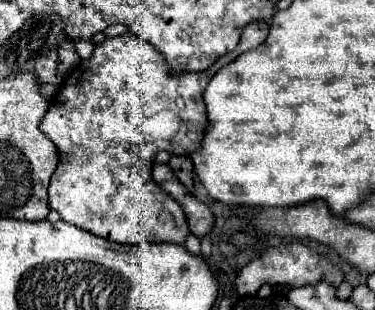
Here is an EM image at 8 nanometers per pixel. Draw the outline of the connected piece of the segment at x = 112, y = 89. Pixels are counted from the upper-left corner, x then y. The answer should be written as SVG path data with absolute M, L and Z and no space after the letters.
M265 22L249 24L239 40L237 50L221 56L205 72L189 72L173 76L167 70L163 56L149 46L145 40L125 32L115 38L105 38L95 46L89 60L83 60L75 70L65 76L59 92L55 94L49 112L41 122L41 130L59 150L59 164L49 184L49 206L61 214L61 218L81 230L119 244L139 244L139 242L173 242L183 244L189 234L185 212L181 206L151 178L153 158L159 150L171 154L189 154L201 148L205 128L197 122L197 108L203 104L201 94L213 78L213 74L233 62L239 54L261 46L267 38L269 26Z

